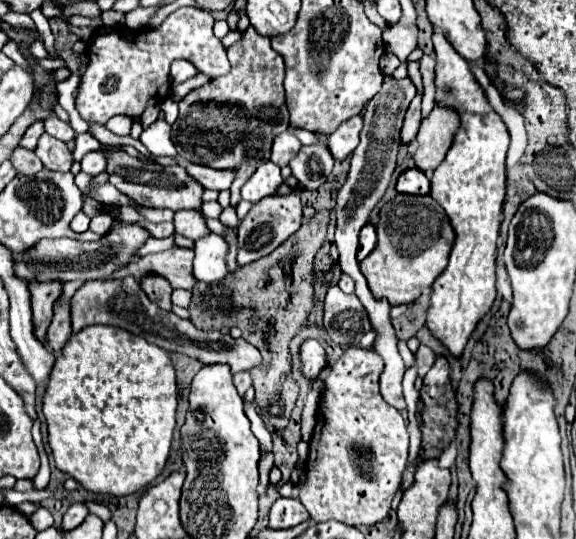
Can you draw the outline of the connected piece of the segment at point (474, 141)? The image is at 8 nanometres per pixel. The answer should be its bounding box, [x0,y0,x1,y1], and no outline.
[427,30,509,356]

